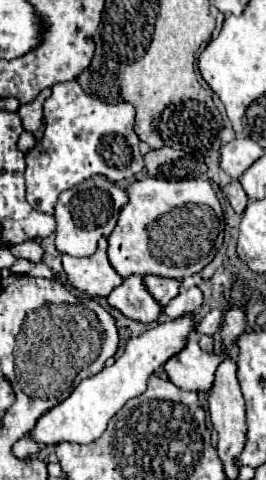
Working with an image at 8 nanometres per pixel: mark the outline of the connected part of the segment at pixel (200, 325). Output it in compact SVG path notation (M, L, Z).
M212 309L210 313L206 313L206 315L194 325L194 333L214 335L214 333L220 329L220 321L222 321L222 311L220 311L220 309Z

